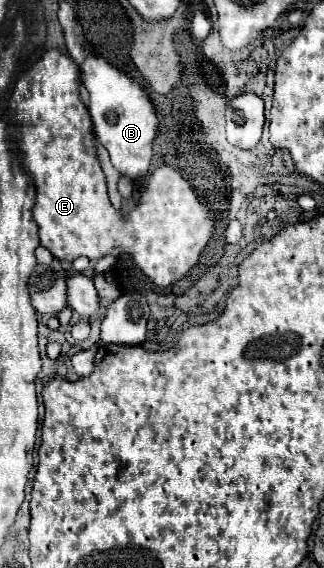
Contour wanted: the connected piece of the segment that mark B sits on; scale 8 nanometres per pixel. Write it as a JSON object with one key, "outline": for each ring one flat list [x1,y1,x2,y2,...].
{"outline":[[97,54,88,56,81,65,81,81,89,91,89,113,93,119,95,135,101,145,109,151,113,167,131,179,143,177,149,171,153,157,153,139,157,131,157,115,147,93,123,71,111,67]]}

